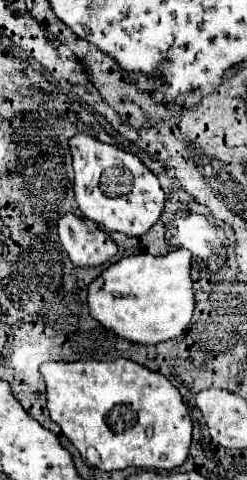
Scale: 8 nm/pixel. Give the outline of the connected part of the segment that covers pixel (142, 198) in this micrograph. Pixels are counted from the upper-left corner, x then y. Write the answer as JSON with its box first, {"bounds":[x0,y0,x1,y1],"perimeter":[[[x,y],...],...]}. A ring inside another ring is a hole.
{"bounds":[70,133,166,237],"perimeter":[[[78,133],[70,139],[70,153],[74,161],[74,193],[82,215],[108,231],[122,231],[130,237],[144,235],[162,215],[166,195],[158,185],[156,175],[132,153],[102,143],[90,135]],[[106,173],[104,193],[100,191],[100,177]]]}

